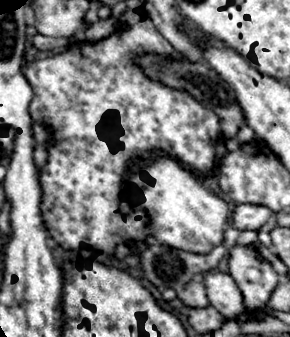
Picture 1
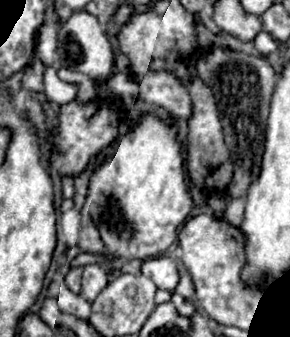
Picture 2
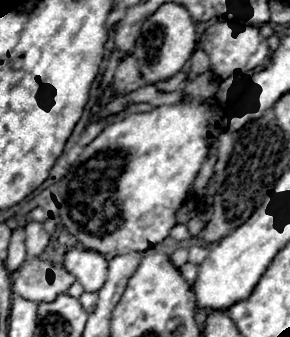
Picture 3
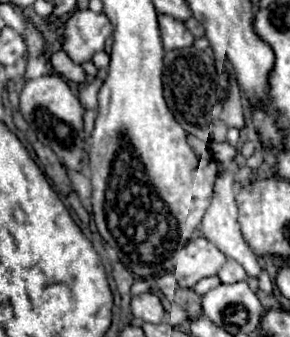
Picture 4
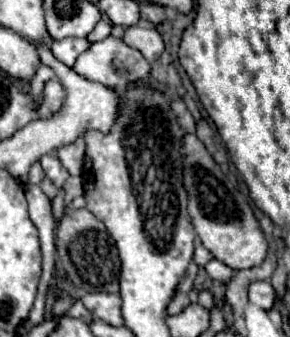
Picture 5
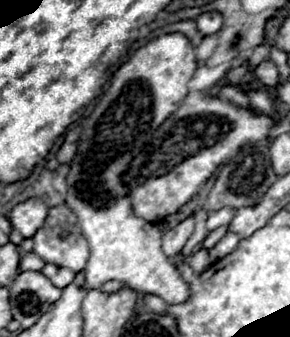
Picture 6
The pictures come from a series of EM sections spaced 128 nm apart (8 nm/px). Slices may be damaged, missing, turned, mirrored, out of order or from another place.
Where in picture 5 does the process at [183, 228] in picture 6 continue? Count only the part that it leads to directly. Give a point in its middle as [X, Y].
[72, 157]

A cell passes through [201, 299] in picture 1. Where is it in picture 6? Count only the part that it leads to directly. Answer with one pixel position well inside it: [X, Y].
[7, 258]

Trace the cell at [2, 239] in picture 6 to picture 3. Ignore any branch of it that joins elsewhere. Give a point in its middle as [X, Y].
[0, 233]

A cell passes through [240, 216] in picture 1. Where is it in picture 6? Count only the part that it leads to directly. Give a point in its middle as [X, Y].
[61, 240]

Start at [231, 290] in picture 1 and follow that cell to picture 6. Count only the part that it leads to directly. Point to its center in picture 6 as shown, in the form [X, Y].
[27, 217]

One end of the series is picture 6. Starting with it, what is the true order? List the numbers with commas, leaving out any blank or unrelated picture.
6, 5, 4, 3, 2, 1

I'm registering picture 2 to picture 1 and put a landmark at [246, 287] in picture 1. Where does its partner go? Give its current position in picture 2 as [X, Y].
[108, 308]

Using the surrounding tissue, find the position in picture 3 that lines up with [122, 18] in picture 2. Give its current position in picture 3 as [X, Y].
[216, 23]

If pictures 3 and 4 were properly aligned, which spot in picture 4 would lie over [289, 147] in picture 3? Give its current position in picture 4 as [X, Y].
[195, 45]

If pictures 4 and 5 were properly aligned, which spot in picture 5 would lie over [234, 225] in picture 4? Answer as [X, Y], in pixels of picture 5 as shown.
[60, 98]

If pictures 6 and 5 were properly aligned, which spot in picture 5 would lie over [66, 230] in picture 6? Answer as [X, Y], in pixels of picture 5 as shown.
[121, 71]

